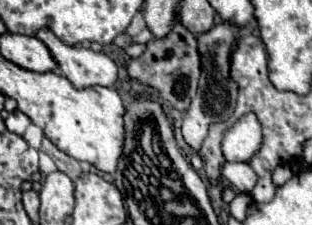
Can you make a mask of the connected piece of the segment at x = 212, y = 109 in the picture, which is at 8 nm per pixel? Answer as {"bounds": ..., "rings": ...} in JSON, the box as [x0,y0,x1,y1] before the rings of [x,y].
{"bounds":[181,24,237,171],"rings":[[[217,24],[209,32],[197,36],[199,38],[199,54],[201,54],[201,80],[199,80],[197,96],[191,102],[191,106],[187,108],[187,112],[183,116],[183,126],[181,126],[185,142],[195,150],[191,164],[197,171],[201,170],[201,166],[203,166],[203,160],[197,154],[197,150],[199,150],[201,142],[205,140],[205,136],[207,136],[207,126],[211,122],[229,120],[233,110],[235,110],[237,84],[229,78],[229,56],[231,56],[235,38],[237,38],[235,34],[237,34],[237,28],[233,28],[231,24]]]}

